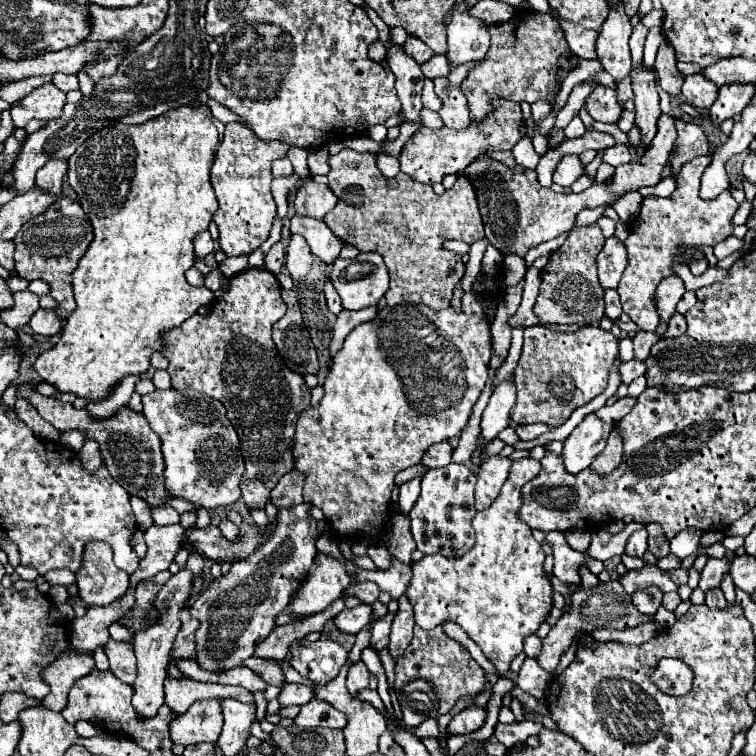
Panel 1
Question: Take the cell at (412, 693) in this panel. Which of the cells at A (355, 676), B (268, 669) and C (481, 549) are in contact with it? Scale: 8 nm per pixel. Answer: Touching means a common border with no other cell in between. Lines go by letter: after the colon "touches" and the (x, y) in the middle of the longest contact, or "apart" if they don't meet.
A: apart
B: apart
C: touches (426, 628)

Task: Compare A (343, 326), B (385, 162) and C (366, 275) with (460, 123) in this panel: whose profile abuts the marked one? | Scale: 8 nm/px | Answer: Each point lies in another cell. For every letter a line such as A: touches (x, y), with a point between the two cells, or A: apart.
A: apart
B: apart
C: apart

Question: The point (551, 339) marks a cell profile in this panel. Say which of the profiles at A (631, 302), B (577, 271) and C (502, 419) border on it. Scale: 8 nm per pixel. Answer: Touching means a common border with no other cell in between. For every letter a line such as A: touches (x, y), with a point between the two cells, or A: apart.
A: apart
B: touches (590, 324)
C: touches (516, 396)

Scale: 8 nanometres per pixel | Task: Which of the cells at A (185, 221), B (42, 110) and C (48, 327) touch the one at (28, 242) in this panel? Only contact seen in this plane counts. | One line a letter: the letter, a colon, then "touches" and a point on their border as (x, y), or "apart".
A: touches (80, 257)
B: apart
C: touches (57, 316)

